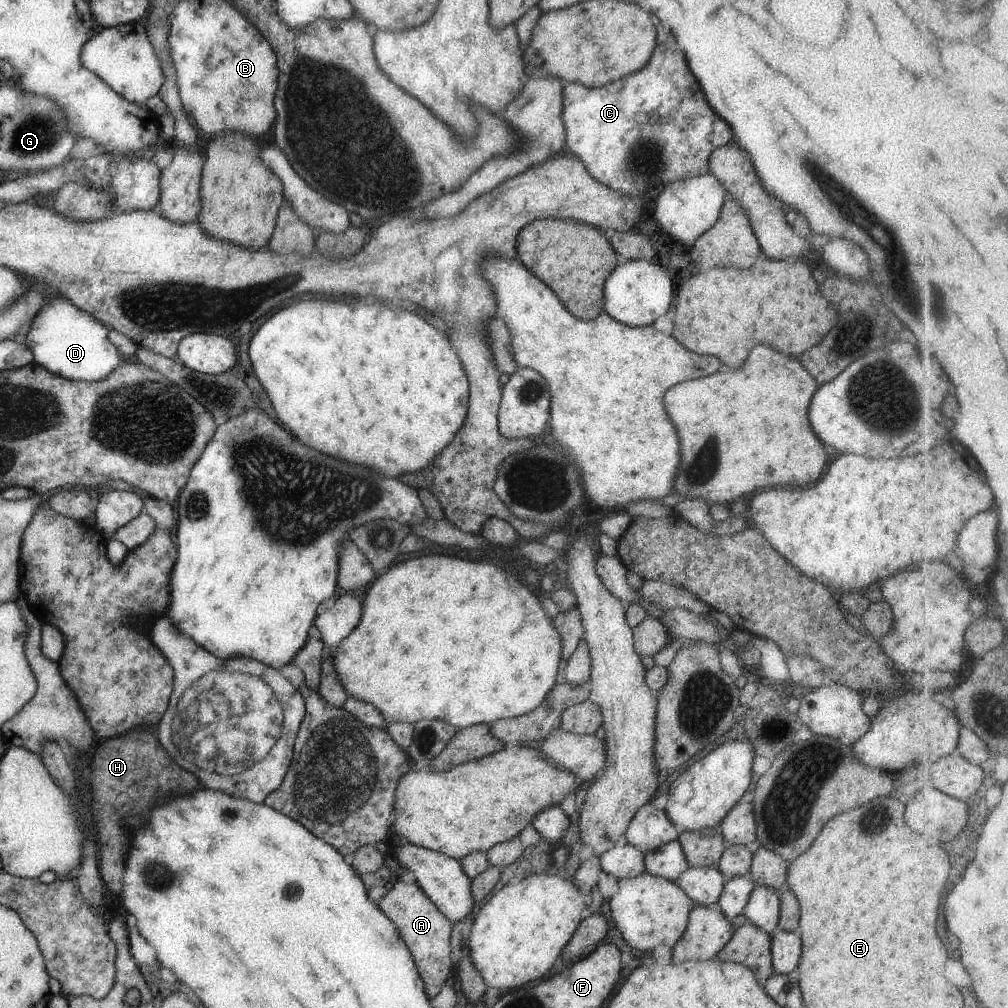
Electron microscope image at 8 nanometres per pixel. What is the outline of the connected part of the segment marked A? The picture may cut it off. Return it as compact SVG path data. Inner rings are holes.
M396 882L376 904L380 911L397 927L398 933L411 953L427 998L433 998L439 992L440 985L449 976L451 968L449 964L449 952L451 952L449 934L451 934L453 923L443 916L442 912L439 912L439 909L415 882L412 884Z

